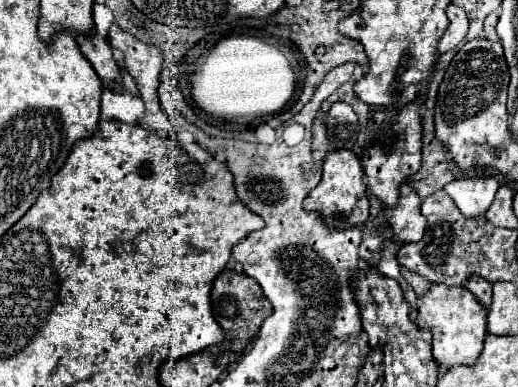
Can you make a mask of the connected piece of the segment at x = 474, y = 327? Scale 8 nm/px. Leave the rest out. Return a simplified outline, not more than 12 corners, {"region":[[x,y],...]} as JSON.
{"region":[[433,284],[417,302],[439,366],[473,364],[487,308],[465,286]]}

